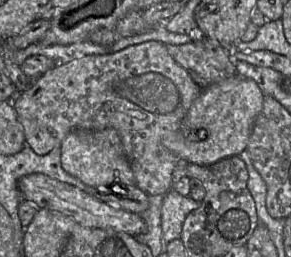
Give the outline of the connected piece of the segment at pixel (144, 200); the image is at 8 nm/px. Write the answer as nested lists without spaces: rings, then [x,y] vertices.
[[[110,184],[94,188],[92,196],[107,204],[112,204],[126,211],[142,214],[149,207],[149,196],[137,185]]]

